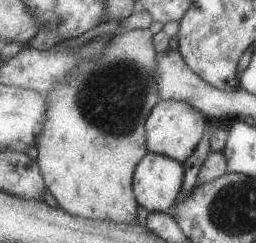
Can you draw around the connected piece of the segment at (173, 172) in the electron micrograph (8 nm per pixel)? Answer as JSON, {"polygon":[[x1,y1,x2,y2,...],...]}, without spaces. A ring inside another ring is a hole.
{"polygon":[[149,151,135,171,139,205,149,212,169,213,181,197,184,182,184,162]]}

